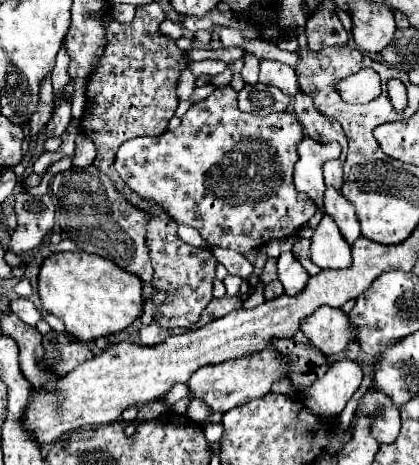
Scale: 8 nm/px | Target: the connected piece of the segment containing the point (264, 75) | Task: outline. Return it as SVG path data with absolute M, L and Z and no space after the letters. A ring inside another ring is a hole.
M261 61L259 83L275 85L281 91L285 91L285 95L291 95L291 97L299 91L295 69L285 63L279 63L279 61Z

